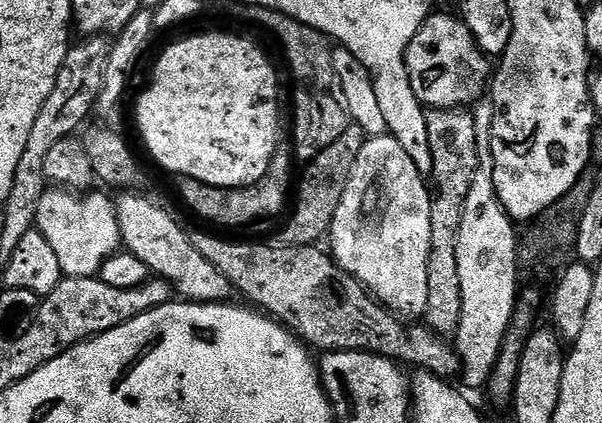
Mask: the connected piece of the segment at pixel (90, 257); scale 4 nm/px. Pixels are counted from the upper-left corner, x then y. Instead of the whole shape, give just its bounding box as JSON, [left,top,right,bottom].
[35,188,123,278]

